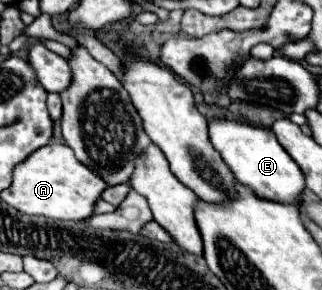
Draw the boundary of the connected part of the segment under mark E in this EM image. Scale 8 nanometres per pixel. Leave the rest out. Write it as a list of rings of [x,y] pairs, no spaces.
[[[214,118],[208,120],[208,138],[212,146],[220,152],[222,160],[228,164],[236,180],[250,186],[258,196],[282,204],[296,204],[300,192],[304,190],[304,176],[298,164],[288,156],[288,152],[280,148],[280,142],[276,140],[276,136],[272,136],[270,128]]]

